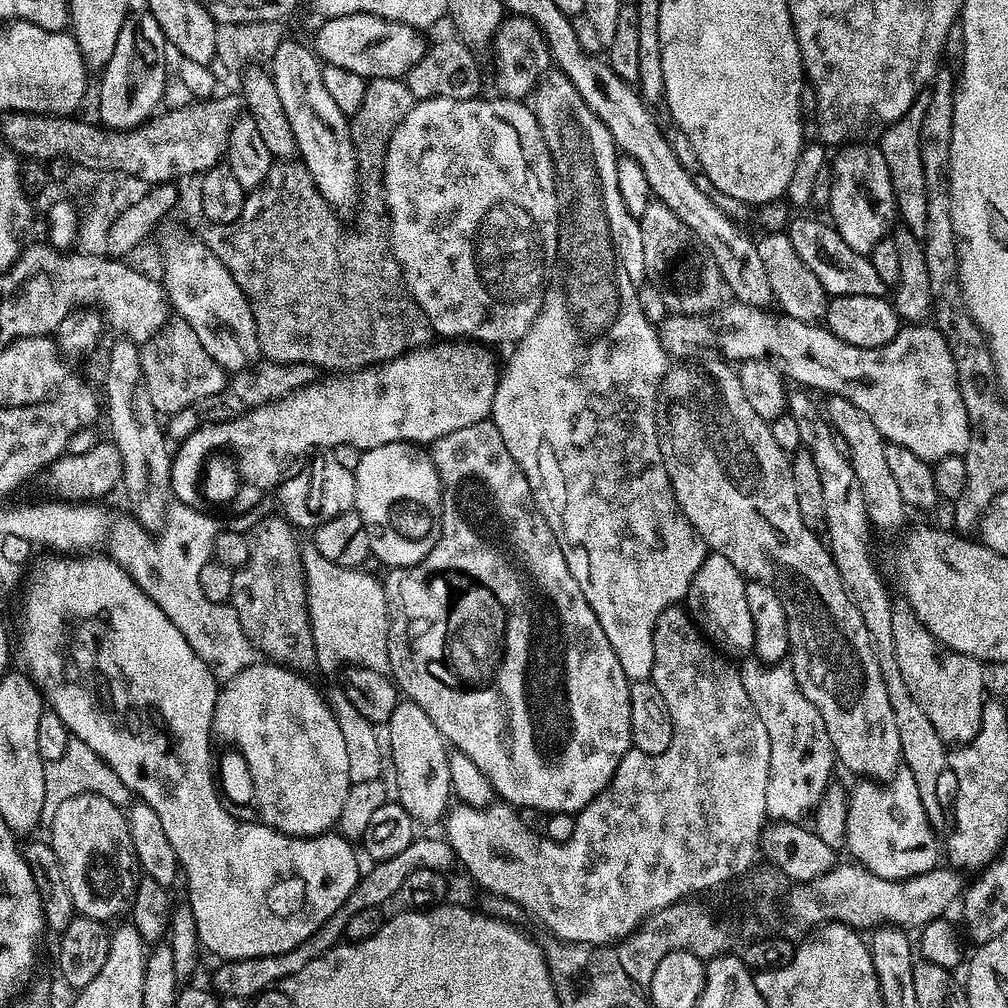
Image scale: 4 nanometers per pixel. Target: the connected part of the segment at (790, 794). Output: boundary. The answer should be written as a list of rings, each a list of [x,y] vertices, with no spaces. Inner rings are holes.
[[[751,662],[742,668],[746,694],[758,710],[758,718],[770,734],[770,790],[766,790],[768,815],[781,824],[798,824],[815,813],[832,780],[832,767],[837,767],[836,751],[832,748],[822,714],[802,694],[795,674],[788,666],[769,666]]]

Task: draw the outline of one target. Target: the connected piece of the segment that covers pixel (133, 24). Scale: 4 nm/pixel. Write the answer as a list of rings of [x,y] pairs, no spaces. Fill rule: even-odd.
[[[147,10],[133,11],[118,34],[118,47],[104,69],[100,84],[101,125],[109,131],[127,132],[143,127],[160,108],[166,93],[170,75],[163,60],[170,53],[162,26]]]

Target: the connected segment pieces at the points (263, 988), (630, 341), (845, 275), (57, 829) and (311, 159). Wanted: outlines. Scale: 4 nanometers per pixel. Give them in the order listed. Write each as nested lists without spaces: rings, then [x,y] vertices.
[[[418,838],[403,854],[398,854],[398,858],[390,858],[386,862],[374,866],[374,870],[365,877],[361,877],[354,894],[345,902],[344,908],[314,934],[314,938],[306,938],[302,946],[290,950],[290,954],[267,956],[264,959],[232,960],[221,963],[220,968],[214,974],[213,991],[221,997],[230,996],[234,1000],[254,1000],[264,995],[269,989],[277,986],[286,978],[294,978],[294,974],[302,974],[310,962],[318,962],[330,950],[334,950],[347,937],[348,923],[355,916],[362,914],[362,910],[374,910],[375,908],[384,908],[393,899],[399,897],[402,885],[406,878],[414,874],[414,870],[438,870],[445,874],[451,873],[452,867],[457,867],[458,859],[456,852],[451,848],[447,839],[424,840]]]
[[[552,70],[540,81],[534,91],[534,111],[536,120],[542,126],[552,124],[548,149],[552,155],[552,164],[556,167],[556,194],[560,197],[560,258],[558,275],[551,281],[548,293],[544,295],[545,305],[552,304],[588,304],[588,316],[548,316],[542,314],[536,320],[534,327],[528,332],[523,340],[515,345],[516,353],[512,356],[512,365],[506,368],[506,374],[500,377],[501,391],[496,393],[494,406],[492,407],[491,423],[502,434],[506,442],[506,450],[516,457],[518,466],[526,474],[530,482],[530,490],[536,499],[536,505],[540,513],[546,518],[550,530],[558,538],[558,546],[562,546],[562,554],[570,566],[570,574],[578,586],[582,586],[582,594],[586,596],[586,602],[590,604],[590,610],[598,618],[606,638],[610,638],[610,646],[614,646],[614,654],[618,656],[618,662],[622,664],[622,670],[628,675],[629,681],[651,681],[654,670],[654,634],[658,618],[667,608],[679,605],[687,601],[688,591],[706,558],[710,555],[710,549],[696,529],[692,527],[688,517],[680,509],[680,503],[676,501],[676,495],[670,482],[668,467],[664,461],[664,445],[662,443],[662,420],[656,417],[656,411],[662,408],[662,393],[666,388],[666,381],[670,375],[670,357],[664,343],[660,341],[660,333],[657,325],[652,324],[646,314],[642,314],[642,302],[640,301],[640,289],[645,283],[644,258],[646,251],[643,248],[641,221],[629,214],[626,202],[623,201],[619,192],[619,166],[621,161],[618,157],[618,149],[614,138],[607,126],[599,120],[594,112],[583,101],[581,94],[575,89],[573,82],[562,71]]]
[[[796,220],[791,224],[792,221],[787,225],[786,235],[794,246],[794,254],[798,254],[802,262],[806,262],[806,266],[814,272],[814,278],[818,278],[818,282],[822,282],[822,286],[828,291],[829,297],[889,295],[889,285],[878,278],[878,270],[874,270],[871,259],[850,250],[835,227],[827,223],[819,224],[816,220]]]
[[[93,793],[71,798],[59,807],[58,814],[55,815],[50,827],[50,833],[52,833],[50,837],[52,849],[54,854],[58,854],[60,875],[72,895],[73,909],[80,916],[88,916],[92,920],[101,922],[109,922],[108,920],[122,915],[123,912],[125,915],[136,899],[136,886],[142,872],[132,847],[131,826],[125,809]]]
[[[293,38],[284,40],[270,61],[278,98],[282,98],[286,118],[290,118],[290,126],[294,126],[299,159],[312,175],[316,189],[333,209],[355,209],[360,199],[360,163],[352,141],[350,117],[342,114],[334,98],[330,98],[326,82],[322,82],[324,70],[325,65],[315,51]]]

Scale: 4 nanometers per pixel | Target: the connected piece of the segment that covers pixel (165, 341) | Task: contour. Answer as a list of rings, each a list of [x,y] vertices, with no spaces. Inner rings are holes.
[[[183,322],[169,323],[155,340],[143,345],[140,365],[150,398],[154,398],[154,406],[164,418],[195,409],[203,400],[215,401],[230,383],[229,373],[214,358],[210,358],[210,354],[206,354],[202,342],[198,342],[198,334],[194,334],[191,326]]]

